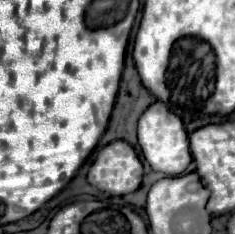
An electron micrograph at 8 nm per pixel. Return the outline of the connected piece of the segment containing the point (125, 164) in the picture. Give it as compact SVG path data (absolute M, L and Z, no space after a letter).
M127 142L107 144L89 168L89 184L111 196L125 196L141 186L143 164L135 148Z

